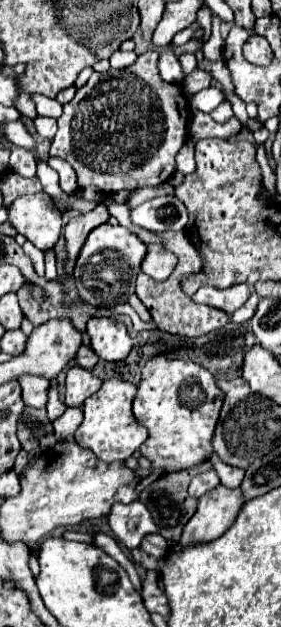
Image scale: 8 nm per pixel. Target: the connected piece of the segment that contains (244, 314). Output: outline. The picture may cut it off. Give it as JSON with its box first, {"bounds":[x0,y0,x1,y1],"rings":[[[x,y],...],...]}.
{"bounds":[231,291,259,323],"rings":[[[253,291],[251,297],[247,299],[247,303],[231,315],[231,321],[233,321],[233,323],[247,323],[247,321],[253,317],[255,309],[257,309],[257,301],[259,301],[259,295]]]}

